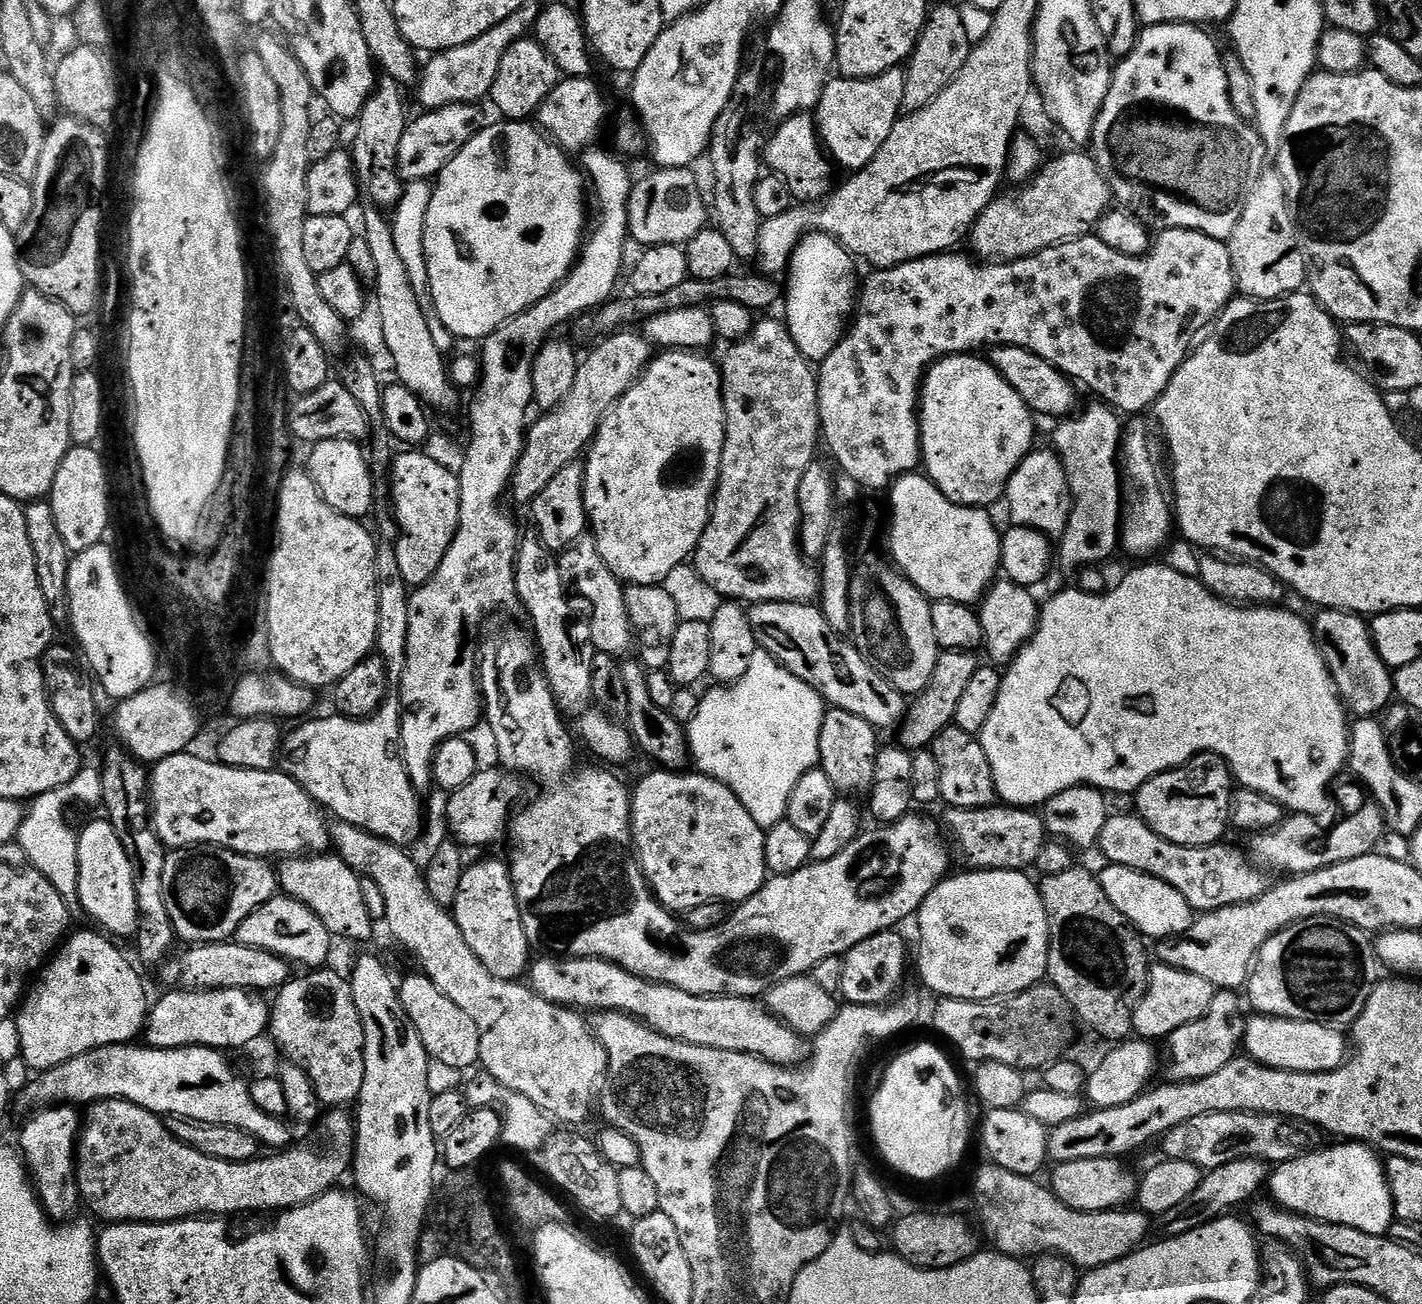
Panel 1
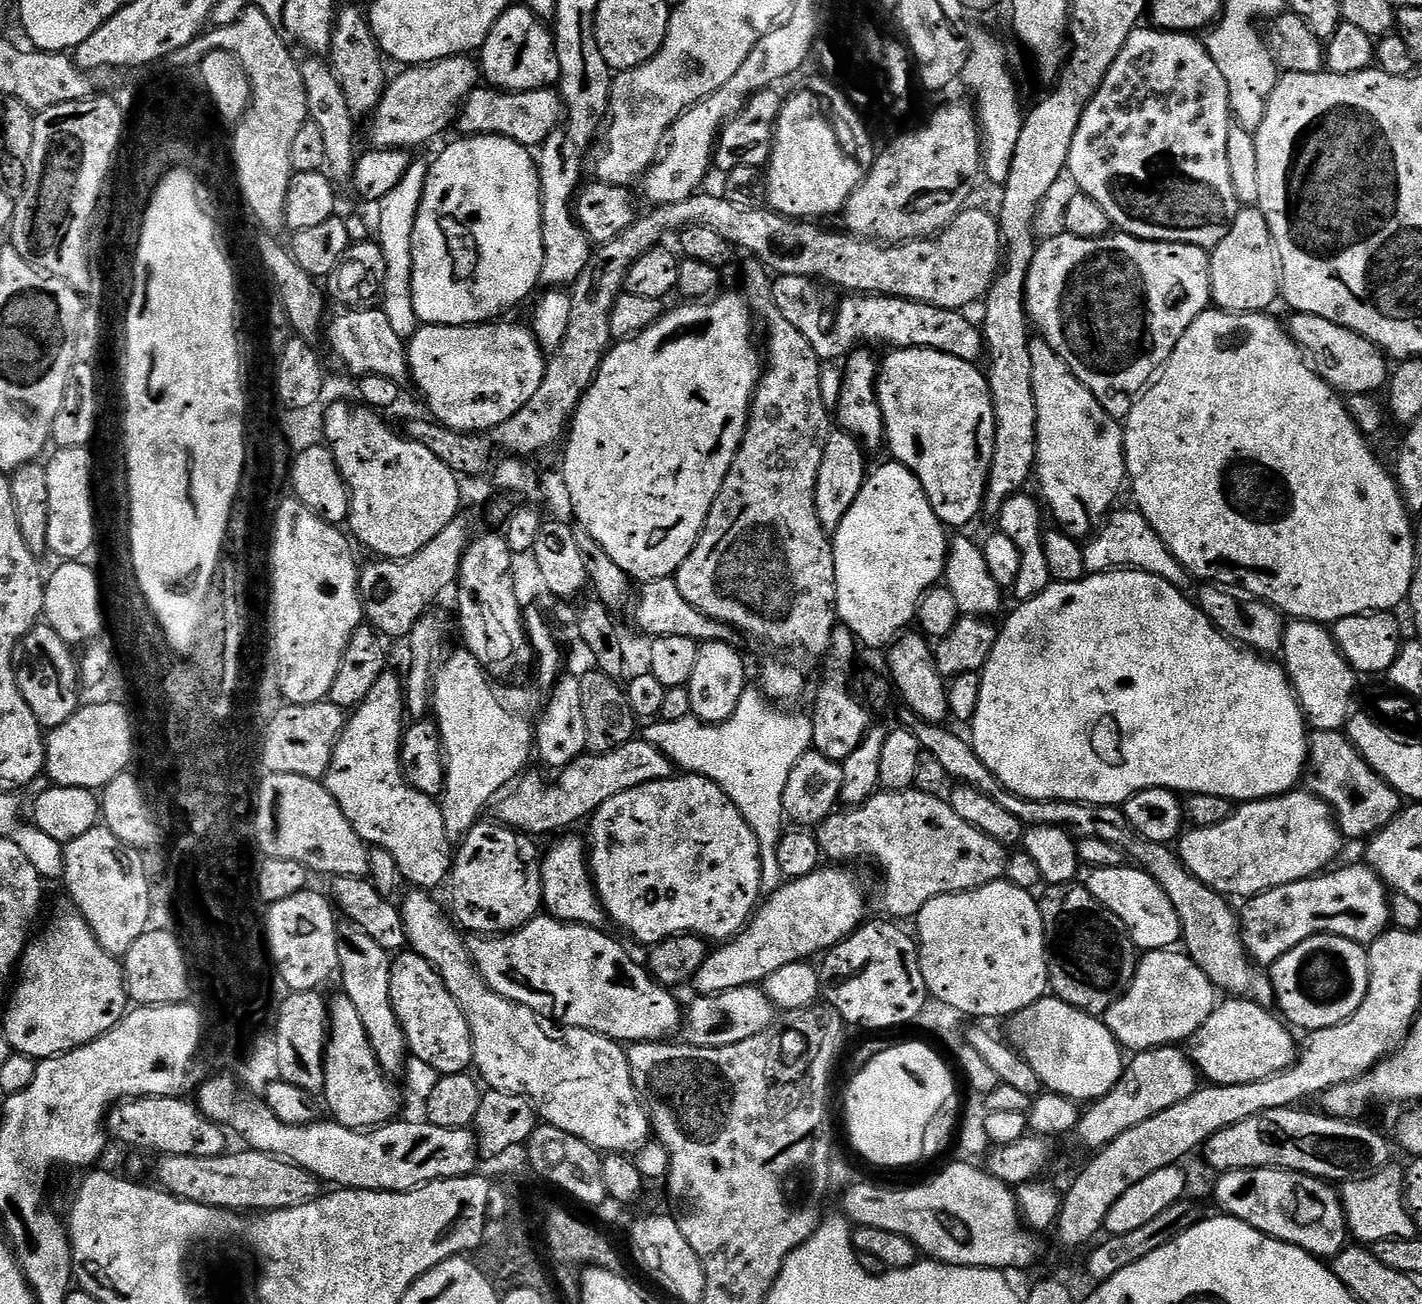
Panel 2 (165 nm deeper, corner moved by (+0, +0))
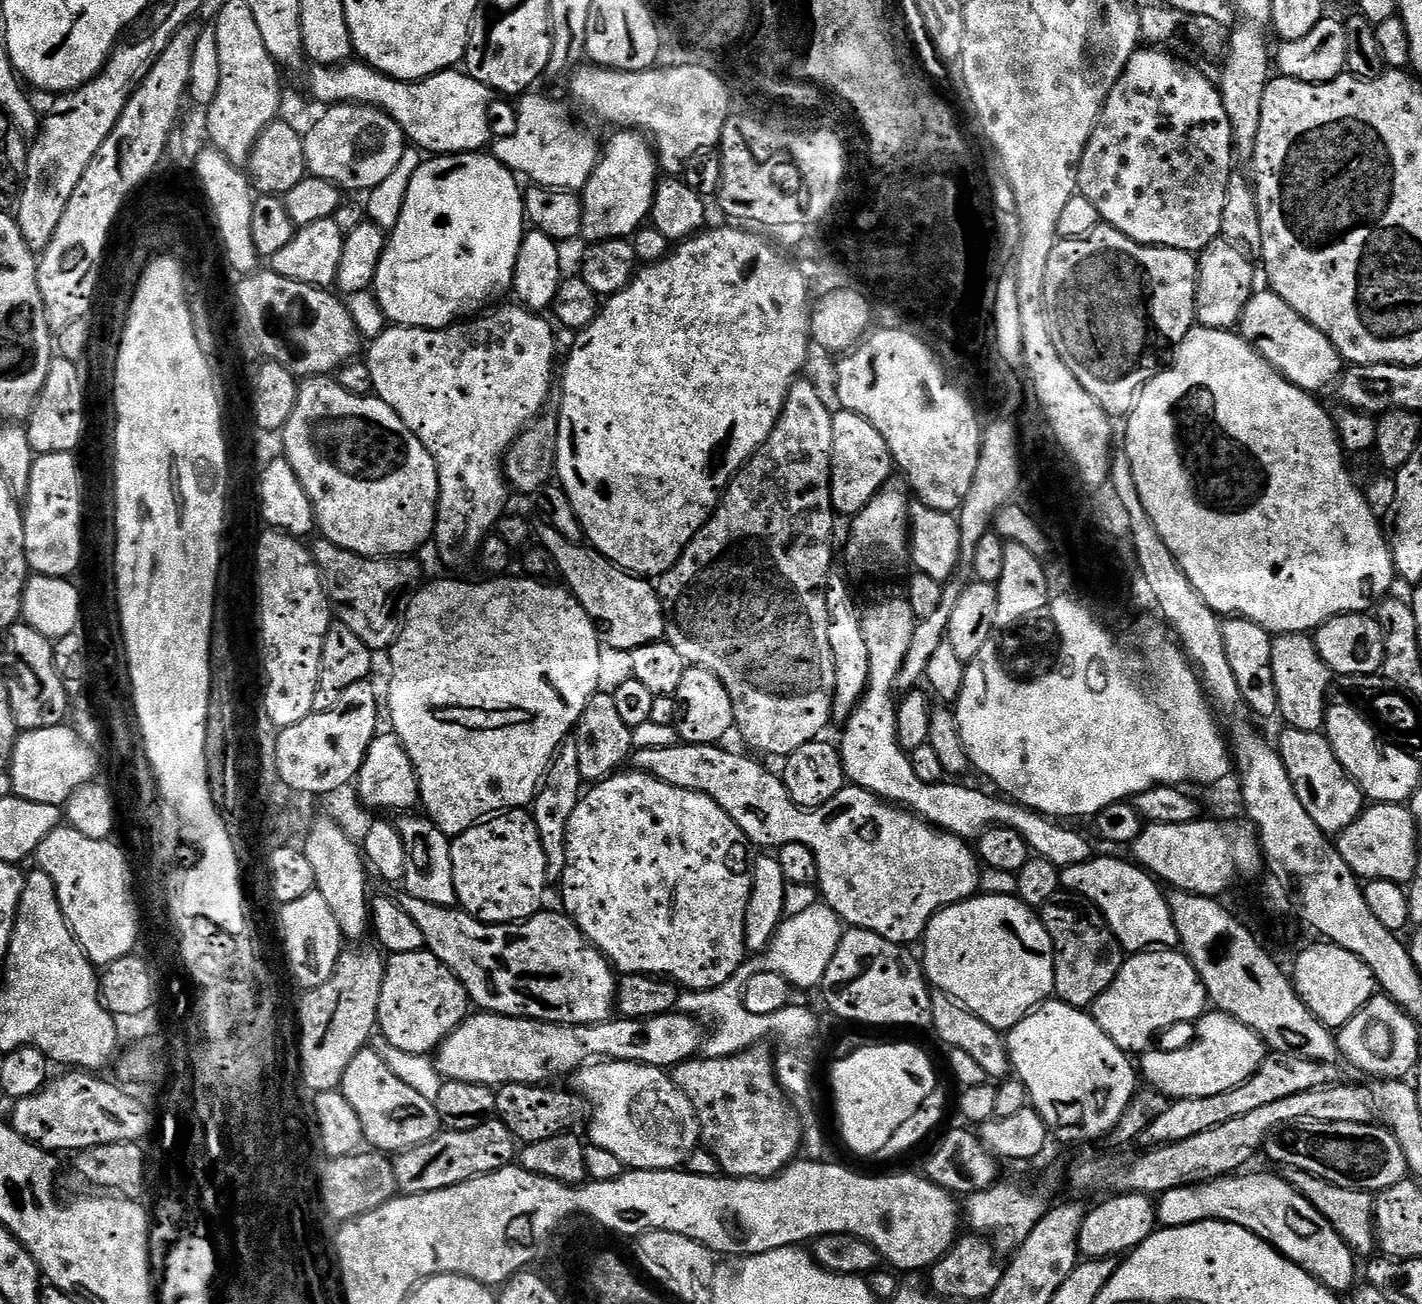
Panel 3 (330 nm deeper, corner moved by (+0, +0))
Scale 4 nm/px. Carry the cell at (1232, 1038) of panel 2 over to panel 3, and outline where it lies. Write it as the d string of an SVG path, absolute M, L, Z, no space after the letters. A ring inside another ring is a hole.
M1219 1010L1205 1011L1195 1021L1196 1037L1185 1048L1169 1052L1149 1050L1139 1057L1138 1068L1148 1079L1151 1091L1163 1094L1169 1101L1186 1098L1210 1098L1210 1094L1226 1094L1234 1086L1242 1086L1260 1069L1266 1055L1264 1040L1250 1026L1238 1022Z

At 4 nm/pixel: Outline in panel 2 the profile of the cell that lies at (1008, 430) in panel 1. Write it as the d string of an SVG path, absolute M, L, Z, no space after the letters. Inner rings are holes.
M897 348L888 353L890 353L889 356L882 360L882 363L879 365L876 382L876 397L880 403L882 418L884 419L884 439L887 451L892 451L891 459L895 463L909 468L918 478L918 482L922 482L922 490L926 490L930 506L934 510L934 514L938 514L940 521L949 529L960 528L956 530L964 530L964 527L976 515L981 515L985 502L985 492L988 488L988 476L991 473L992 459L995 454L996 422L994 402L992 401L992 391L988 385L988 377L981 369L979 372L979 367L975 363L951 357L950 354L940 353L936 349Z

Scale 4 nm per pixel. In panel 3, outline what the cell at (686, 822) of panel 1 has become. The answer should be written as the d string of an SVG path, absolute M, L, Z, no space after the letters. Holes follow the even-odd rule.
M624 770L613 774L606 780L593 783L581 795L578 806L574 806L574 814L570 814L568 833L566 834L566 866L564 875L558 884L560 896L564 899L563 911L580 927L582 934L595 948L607 958L617 973L630 976L658 976L675 982L681 989L693 992L709 991L714 987L722 986L727 979L746 959L744 947L744 927L746 926L746 906L750 902L752 893L752 865L753 857L748 857L750 841L746 834L714 802L701 792L691 792L678 786L670 786L658 778L648 775L647 772Z

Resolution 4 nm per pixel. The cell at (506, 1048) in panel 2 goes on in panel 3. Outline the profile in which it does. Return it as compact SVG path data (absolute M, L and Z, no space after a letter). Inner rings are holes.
M600 1060L576 1069L571 1080L571 1087L583 1097L590 1109L587 1139L594 1146L602 1146L602 1150L610 1150L610 1154L615 1154L625 1169L642 1172L679 1169L687 1165L701 1143L700 1123L694 1106L665 1069L625 1060Z

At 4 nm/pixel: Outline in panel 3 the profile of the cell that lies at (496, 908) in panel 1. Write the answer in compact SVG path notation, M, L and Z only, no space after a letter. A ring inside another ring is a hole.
M514 808L499 813L455 837L452 869L459 907L483 924L519 924L545 907L548 863L531 811Z

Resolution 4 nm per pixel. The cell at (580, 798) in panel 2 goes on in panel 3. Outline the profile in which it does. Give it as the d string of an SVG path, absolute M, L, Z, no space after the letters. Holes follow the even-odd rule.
M677 742L670 746L636 748L630 764L637 772L647 772L670 786L701 792L718 802L718 806L738 822L746 838L755 847L757 844L760 850L771 849L768 848L771 844L806 846L818 862L818 888L823 903L834 909L845 925L870 930L895 944L912 946L915 940L917 943L923 937L932 916L941 908L949 908L977 895L982 865L969 841L943 832L927 820L921 820L915 812L890 804L865 788L855 786L845 786L821 808L800 808L790 798L783 779L763 768L758 761L751 760L756 758L748 756L727 752L720 744Z

